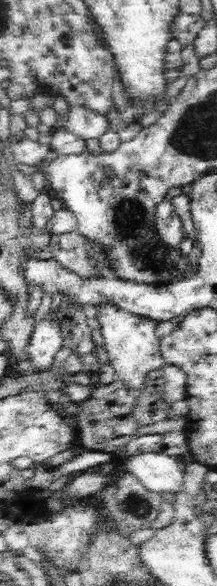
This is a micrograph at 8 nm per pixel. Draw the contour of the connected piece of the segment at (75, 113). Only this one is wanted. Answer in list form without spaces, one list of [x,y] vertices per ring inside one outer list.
[[[70,105],[66,118],[60,119],[60,126],[82,139],[99,139],[109,129],[107,116],[90,111],[87,107]]]

